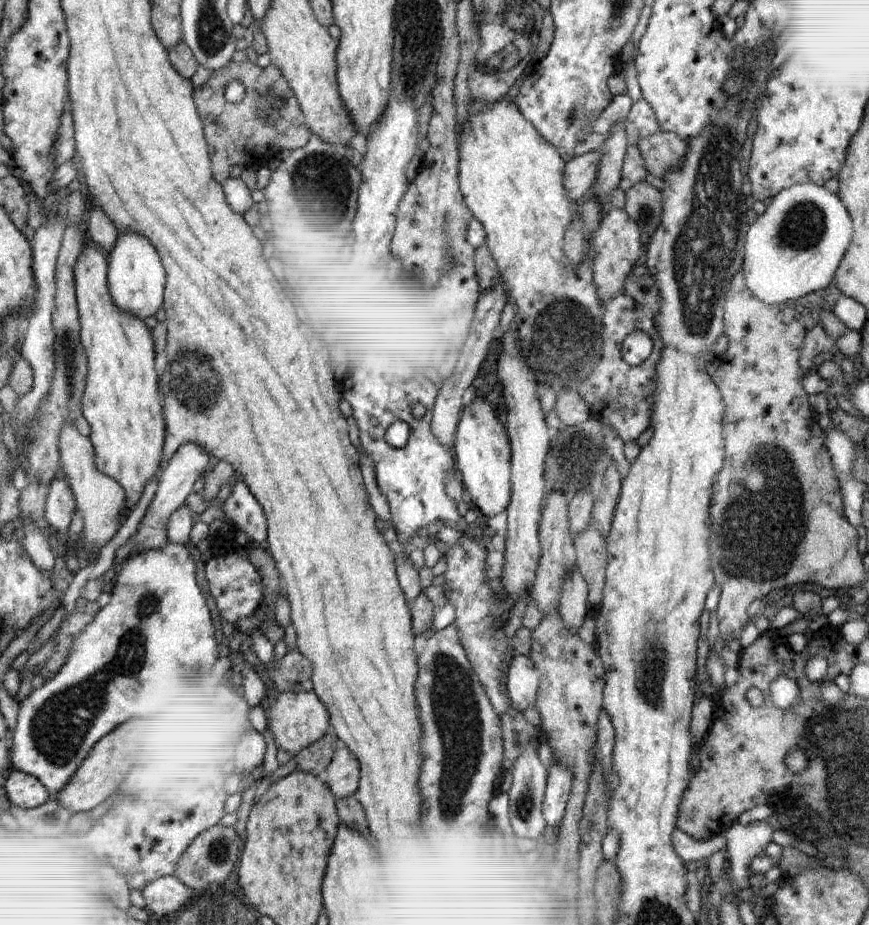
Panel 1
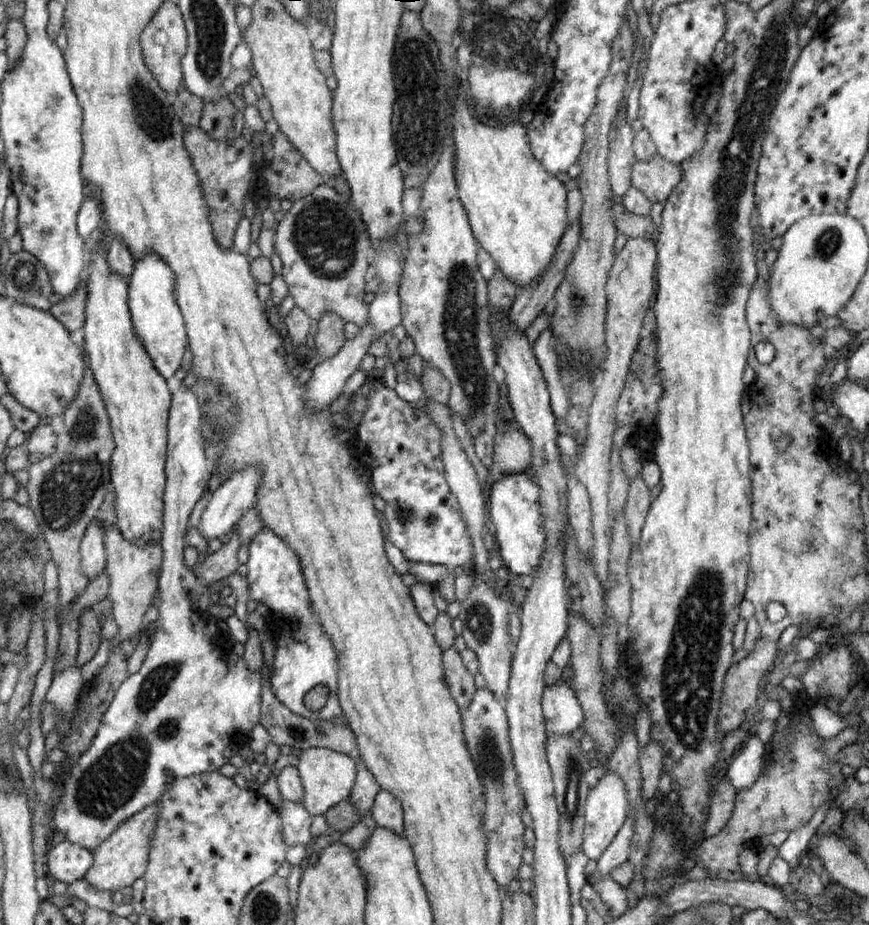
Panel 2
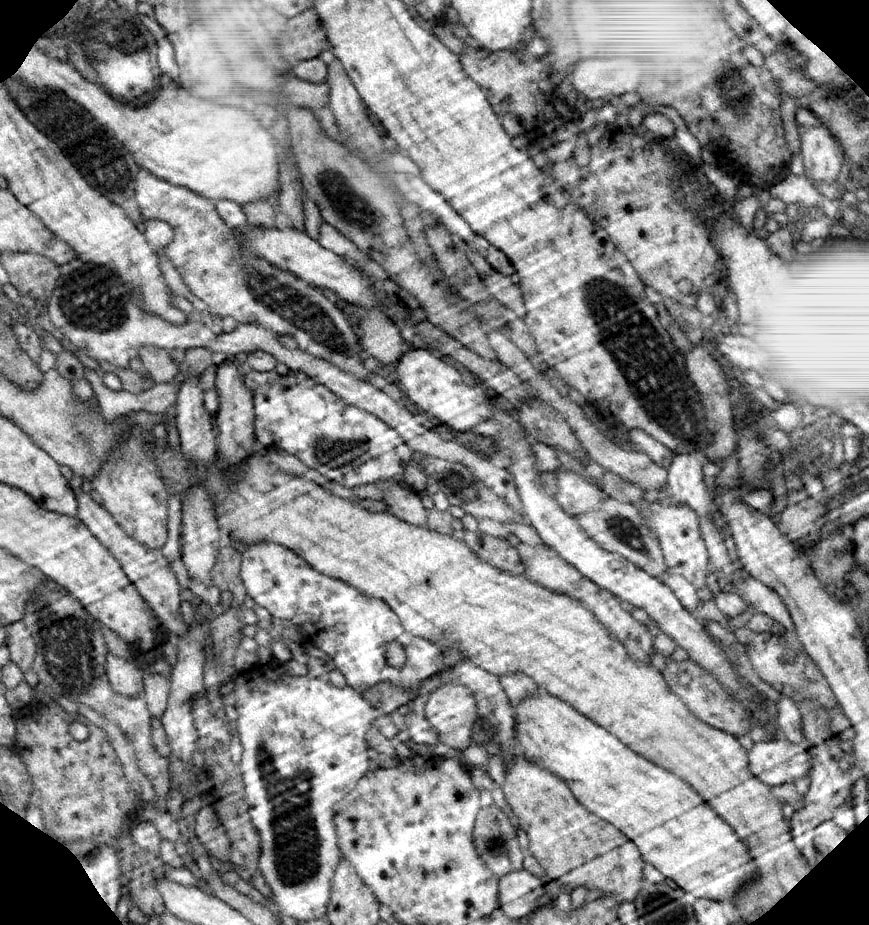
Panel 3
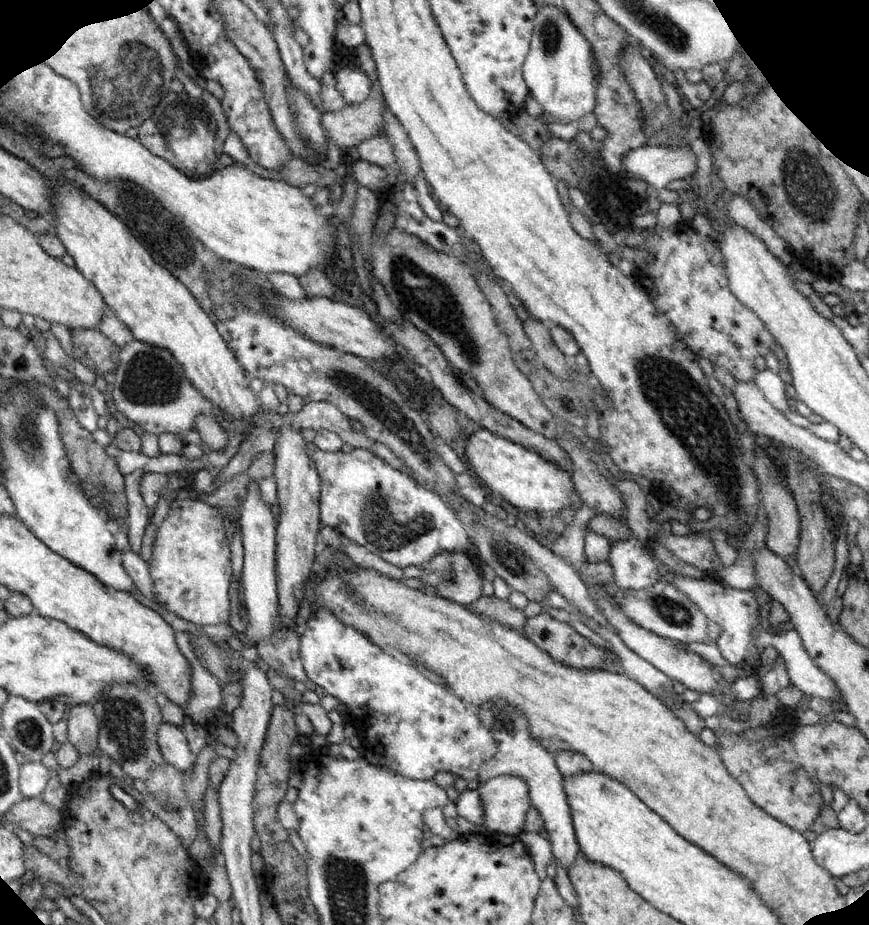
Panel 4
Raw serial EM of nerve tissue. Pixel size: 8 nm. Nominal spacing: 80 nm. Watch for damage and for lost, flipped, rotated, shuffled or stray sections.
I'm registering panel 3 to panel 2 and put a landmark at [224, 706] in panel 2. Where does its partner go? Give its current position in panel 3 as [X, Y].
[330, 718]

